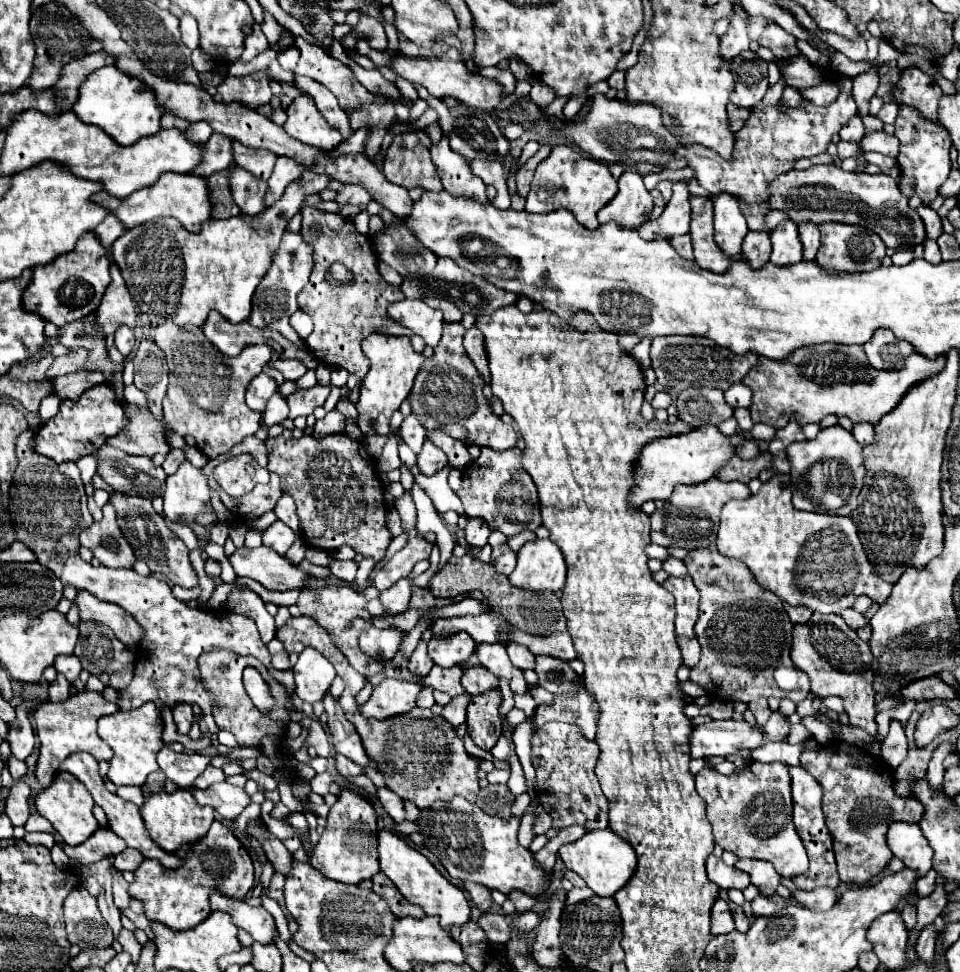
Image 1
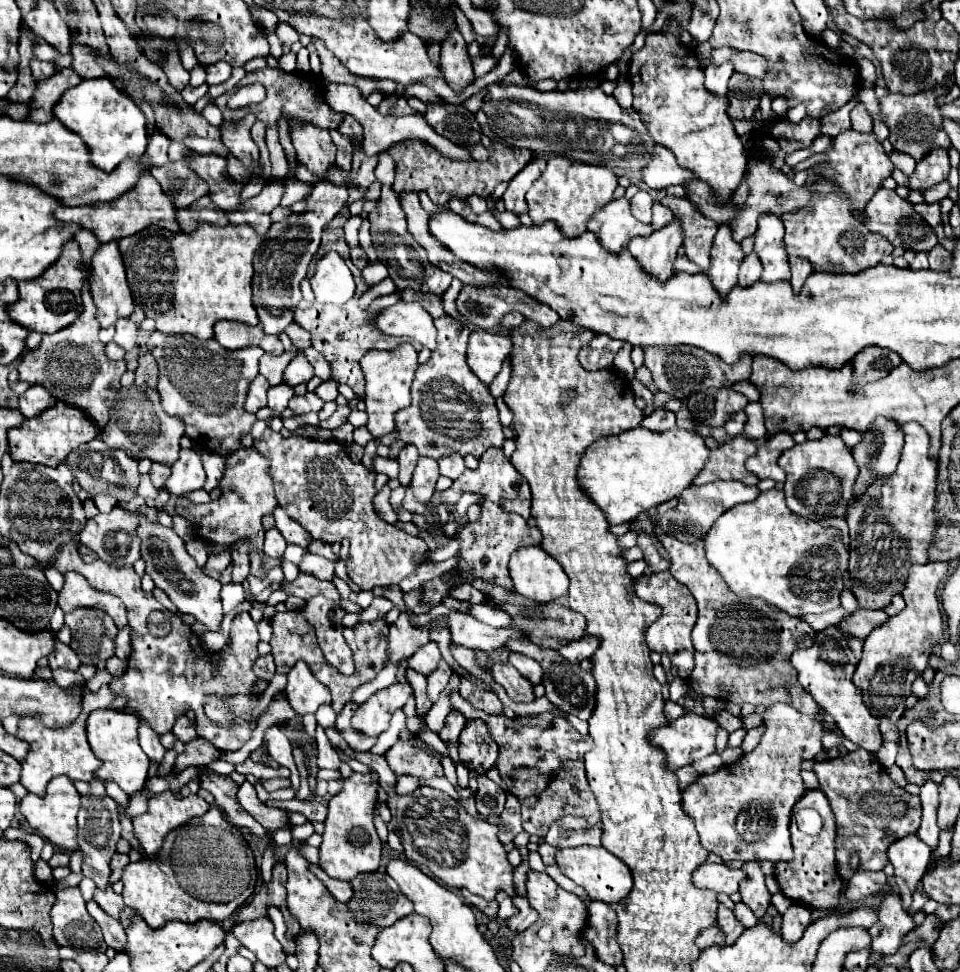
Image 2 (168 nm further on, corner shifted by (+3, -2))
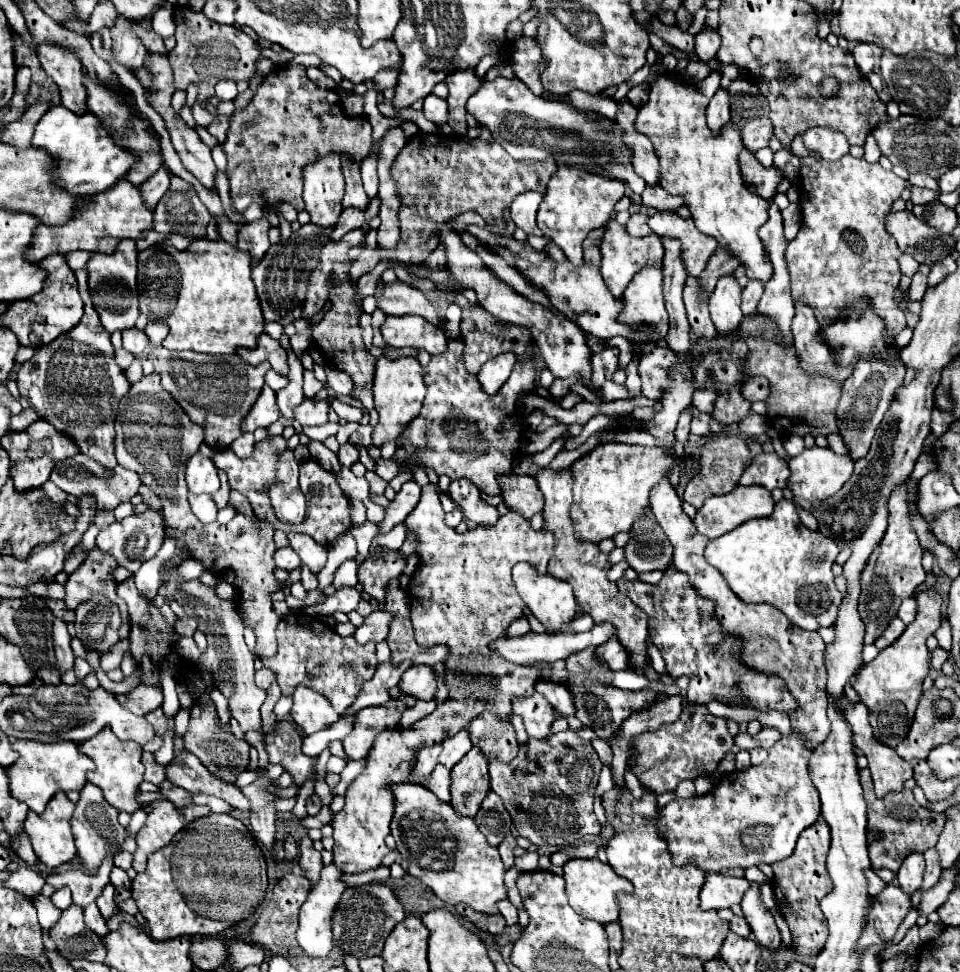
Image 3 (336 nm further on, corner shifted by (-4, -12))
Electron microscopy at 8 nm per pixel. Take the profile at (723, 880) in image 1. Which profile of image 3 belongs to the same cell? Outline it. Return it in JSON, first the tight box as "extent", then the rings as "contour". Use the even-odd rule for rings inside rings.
{"extent":[701,874,749,910],"contour":[[[707,874],[705,886],[701,890],[703,910],[721,910],[741,904],[743,892],[747,892],[749,882],[745,878],[733,878],[723,874]]]}

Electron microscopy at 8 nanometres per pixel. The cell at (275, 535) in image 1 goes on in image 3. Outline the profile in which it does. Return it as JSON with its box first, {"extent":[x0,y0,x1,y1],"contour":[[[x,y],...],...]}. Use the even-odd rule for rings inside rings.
{"extent":[275,546,301,572],"contour":[[[287,546],[287,548],[279,548],[279,550],[275,552],[275,564],[277,564],[277,568],[283,568],[283,570],[287,570],[287,572],[293,572],[295,568],[301,566],[301,560],[299,560],[299,556],[295,554],[295,550]]]}

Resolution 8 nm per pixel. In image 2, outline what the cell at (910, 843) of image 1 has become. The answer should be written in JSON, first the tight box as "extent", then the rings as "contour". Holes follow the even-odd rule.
{"extent":[888,834,932,912],"contour":[[[916,834],[904,836],[896,842],[892,842],[892,846],[888,848],[888,858],[894,866],[896,884],[900,888],[902,906],[906,912],[910,910],[912,894],[928,868],[930,856],[932,856],[932,848],[928,848],[924,842],[920,842],[920,838],[916,838]]]}

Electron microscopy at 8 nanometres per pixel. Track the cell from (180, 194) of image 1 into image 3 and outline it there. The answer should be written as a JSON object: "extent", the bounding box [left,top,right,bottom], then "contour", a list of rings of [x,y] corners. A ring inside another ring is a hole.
{"extent":[27,180,153,260],"contour":[[[119,180],[115,188],[109,188],[107,192],[99,192],[99,196],[91,196],[79,202],[73,218],[63,226],[39,226],[35,228],[35,236],[31,238],[31,252],[27,252],[27,260],[43,260],[49,254],[69,254],[73,250],[85,250],[85,252],[101,252],[111,254],[119,240],[141,238],[143,230],[149,230],[153,226],[153,212],[143,206],[141,190],[131,188],[127,180]]]}

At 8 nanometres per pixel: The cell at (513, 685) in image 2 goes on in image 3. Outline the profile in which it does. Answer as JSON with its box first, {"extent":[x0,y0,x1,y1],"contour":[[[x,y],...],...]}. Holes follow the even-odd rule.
{"extent":[513,692,555,740],"contour":[[[535,692],[529,698],[515,698],[513,714],[521,716],[529,738],[535,738],[535,740],[549,738],[551,724],[555,722],[555,712],[553,712],[551,704],[547,704],[547,700],[543,700],[543,696],[539,696]]]}

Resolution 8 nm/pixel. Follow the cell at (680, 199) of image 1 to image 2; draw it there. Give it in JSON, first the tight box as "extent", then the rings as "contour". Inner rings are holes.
{"extent":[628,218,682,282],"contour":[[[674,218],[668,226],[652,232],[650,236],[638,236],[630,240],[628,248],[634,258],[644,266],[646,272],[660,278],[662,282],[670,278],[676,252],[682,246],[682,226]]]}

